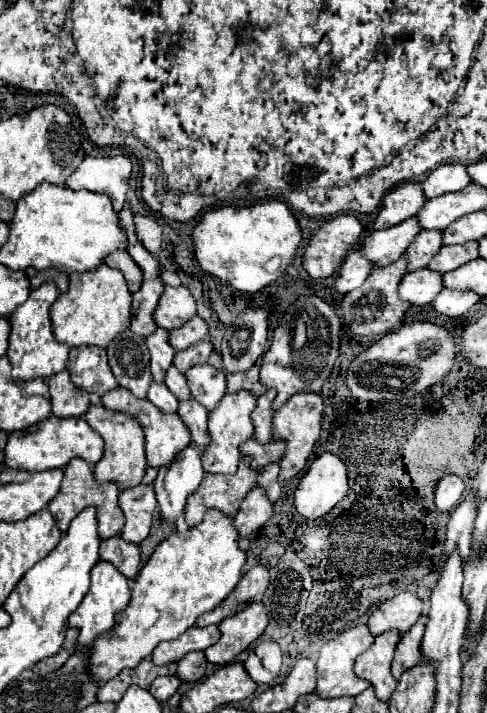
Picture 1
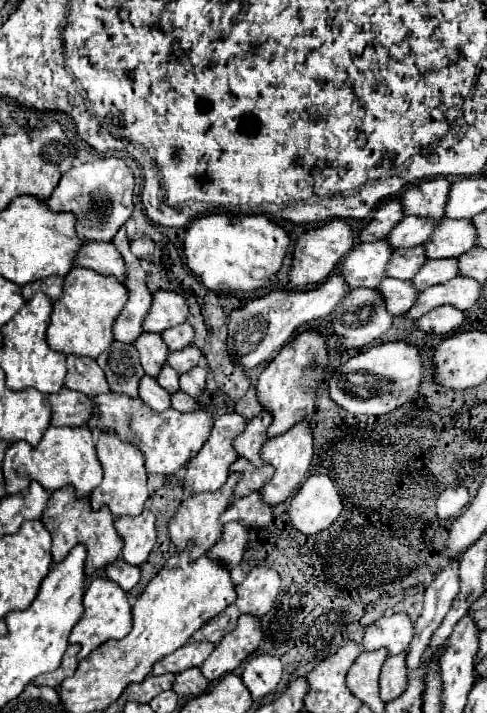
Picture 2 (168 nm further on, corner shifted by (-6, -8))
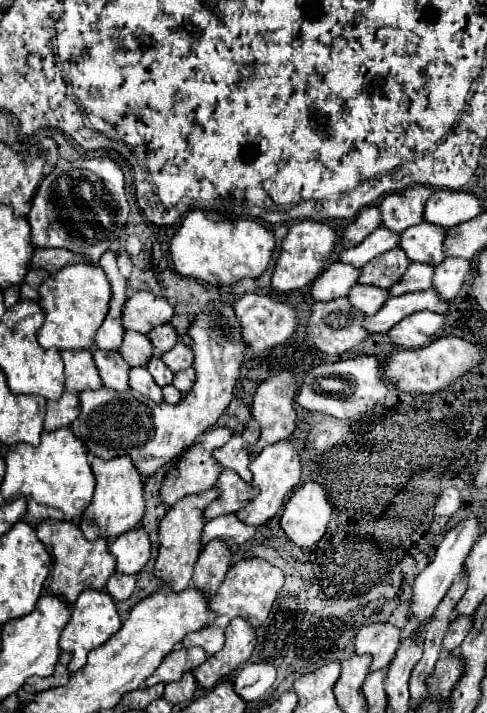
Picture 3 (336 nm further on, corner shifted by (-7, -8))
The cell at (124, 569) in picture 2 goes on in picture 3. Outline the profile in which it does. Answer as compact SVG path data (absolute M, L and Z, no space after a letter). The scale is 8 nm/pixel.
M115 572L115 574L109 578L109 582L107 582L107 586L105 586L105 592L111 594L113 600L121 602L121 600L127 600L127 598L131 596L133 588L135 588L135 576L125 576L125 574Z

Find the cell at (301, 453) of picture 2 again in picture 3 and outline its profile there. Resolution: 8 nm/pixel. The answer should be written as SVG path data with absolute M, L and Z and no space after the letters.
M283 440L279 444L263 448L263 452L257 454L251 462L251 474L253 474L251 486L255 486L259 490L259 494L245 508L237 510L235 514L241 522L245 522L249 526L263 526L279 512L279 508L285 504L285 500L289 498L289 494L293 492L293 488L299 482L301 462L299 462L299 454L295 452L295 446L289 440Z

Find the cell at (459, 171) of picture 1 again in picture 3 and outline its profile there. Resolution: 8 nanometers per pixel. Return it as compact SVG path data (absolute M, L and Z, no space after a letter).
M413 186L401 192L387 194L381 204L381 220L383 226L391 232L403 232L409 226L421 224L423 222L423 206L427 198L431 196L431 188L423 186Z

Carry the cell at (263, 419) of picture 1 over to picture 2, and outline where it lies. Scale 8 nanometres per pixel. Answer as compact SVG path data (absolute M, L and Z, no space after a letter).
M264 410L262 414L258 414L256 418L252 418L250 422L248 422L248 426L246 426L246 430L242 432L242 436L238 436L236 440L234 440L234 448L236 448L236 452L242 456L242 458L246 458L246 460L250 460L256 468L262 468L264 464L262 464L262 456L260 456L260 450L262 450L262 444L266 442L266 430L268 430L268 426L270 426L270 414L268 414L268 410Z

